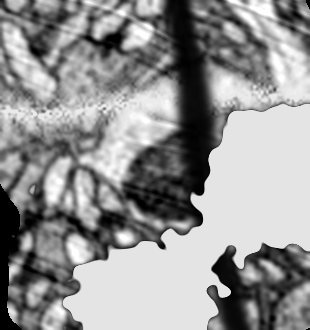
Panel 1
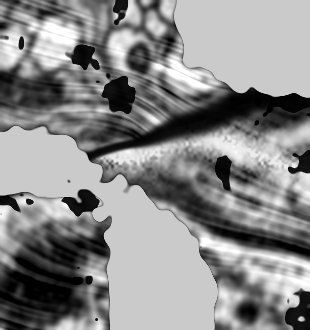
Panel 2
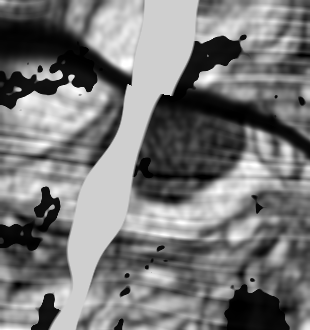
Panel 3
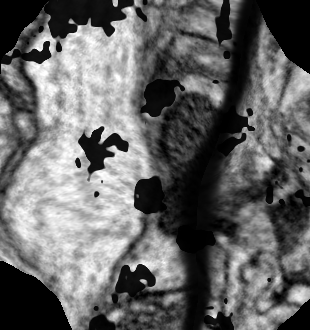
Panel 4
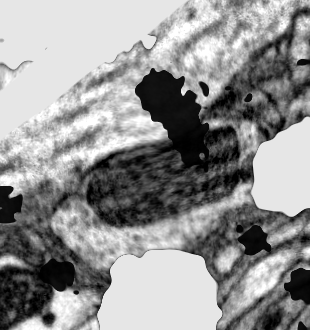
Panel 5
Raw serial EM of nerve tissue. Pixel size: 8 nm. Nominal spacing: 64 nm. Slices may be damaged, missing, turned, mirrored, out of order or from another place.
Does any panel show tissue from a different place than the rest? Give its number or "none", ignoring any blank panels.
2

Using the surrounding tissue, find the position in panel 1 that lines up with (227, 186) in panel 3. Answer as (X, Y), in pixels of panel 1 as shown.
(134, 143)

